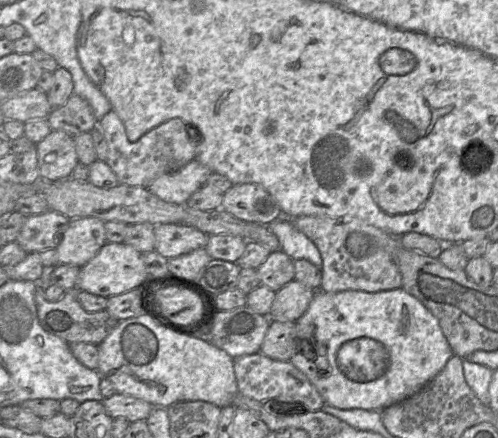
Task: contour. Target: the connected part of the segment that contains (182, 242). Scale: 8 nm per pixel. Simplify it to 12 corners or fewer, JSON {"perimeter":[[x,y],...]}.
{"perimeter":[[187,224],[155,226],[166,259],[205,247],[209,235]]}

